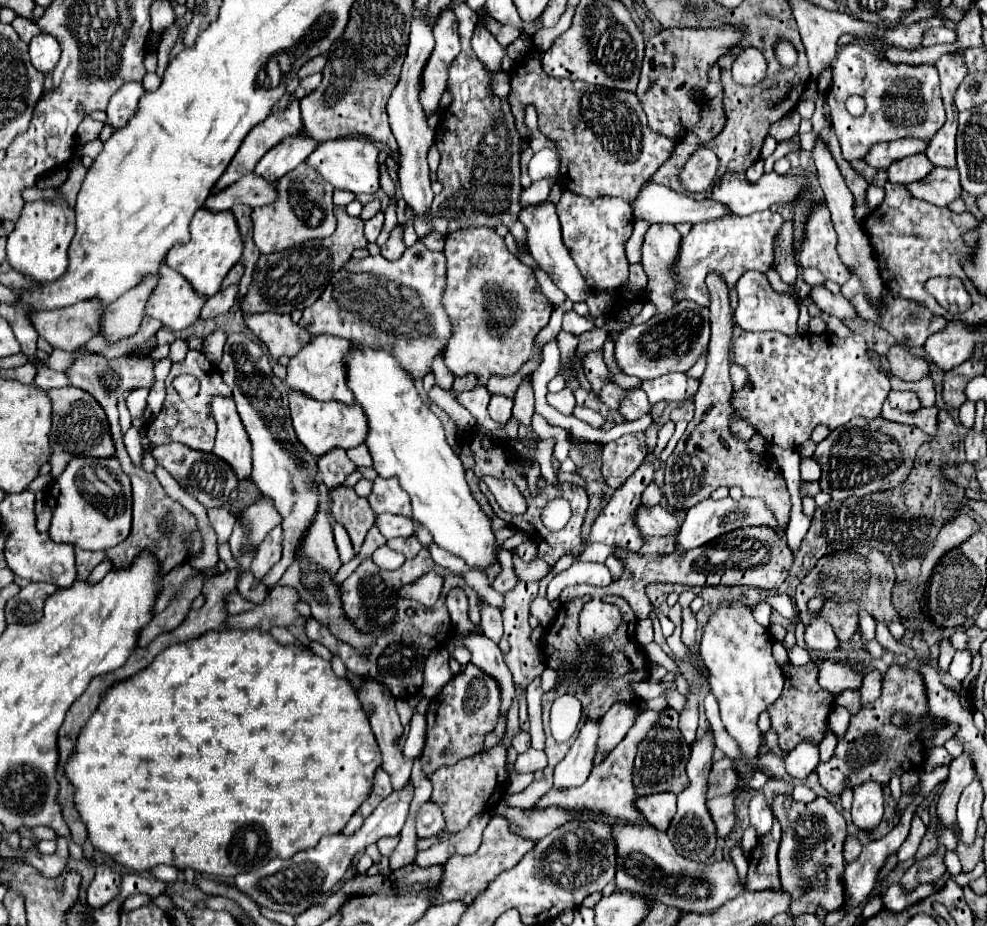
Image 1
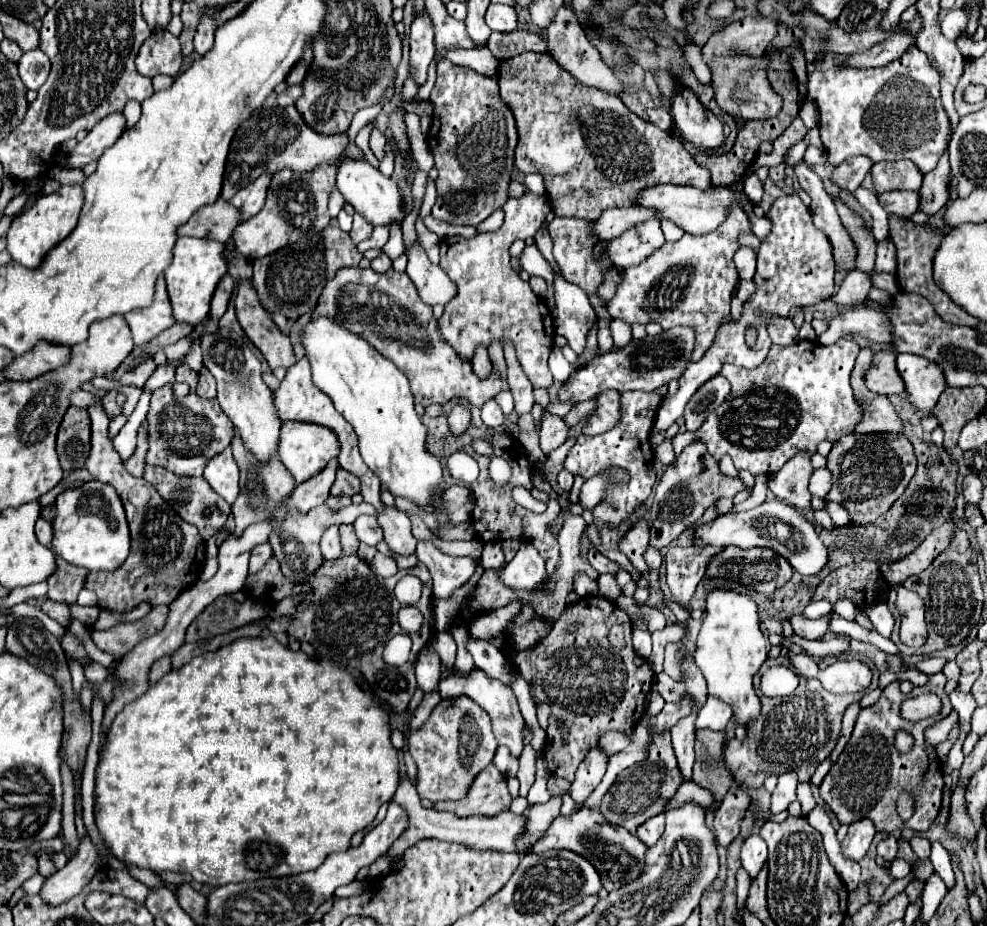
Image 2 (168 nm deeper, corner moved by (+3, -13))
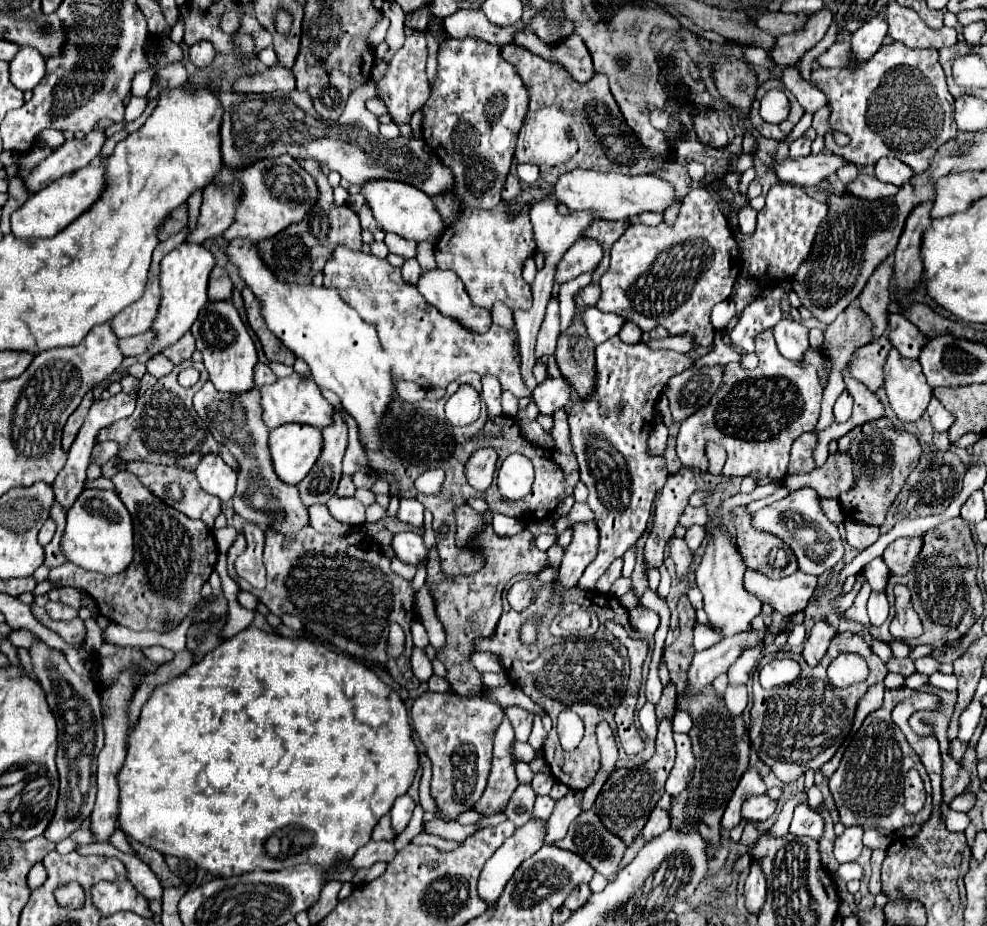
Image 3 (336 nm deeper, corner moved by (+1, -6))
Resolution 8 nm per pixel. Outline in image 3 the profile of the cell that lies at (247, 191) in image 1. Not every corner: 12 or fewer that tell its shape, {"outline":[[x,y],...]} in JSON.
{"outline":[[188,203],[178,207],[160,229],[160,241],[188,227]]}

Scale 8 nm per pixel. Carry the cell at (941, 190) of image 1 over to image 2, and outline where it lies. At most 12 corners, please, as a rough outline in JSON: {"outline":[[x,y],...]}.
{"outline":[[918,192],[878,194],[888,214],[908,218],[918,212]]}

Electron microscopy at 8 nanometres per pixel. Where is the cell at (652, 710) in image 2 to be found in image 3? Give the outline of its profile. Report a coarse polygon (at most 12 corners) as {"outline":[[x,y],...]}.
{"outline":[[672,721],[656,753],[616,769],[594,809],[626,845],[644,827],[674,765]]}

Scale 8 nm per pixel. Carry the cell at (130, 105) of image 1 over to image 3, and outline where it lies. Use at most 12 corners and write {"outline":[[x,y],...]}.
{"outline":[[104,129],[64,141],[24,181],[40,191],[86,167],[106,143]]}

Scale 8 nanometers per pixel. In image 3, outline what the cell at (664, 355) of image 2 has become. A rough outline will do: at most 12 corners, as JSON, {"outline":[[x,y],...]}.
{"outline":[[562,377],[534,389],[540,413],[554,413],[572,401],[572,387]]}

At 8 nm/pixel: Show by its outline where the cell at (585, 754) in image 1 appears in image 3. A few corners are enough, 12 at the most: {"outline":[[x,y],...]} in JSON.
{"outline":[[532,817],[486,861],[478,893],[500,897],[520,863],[544,845],[548,821]]}

